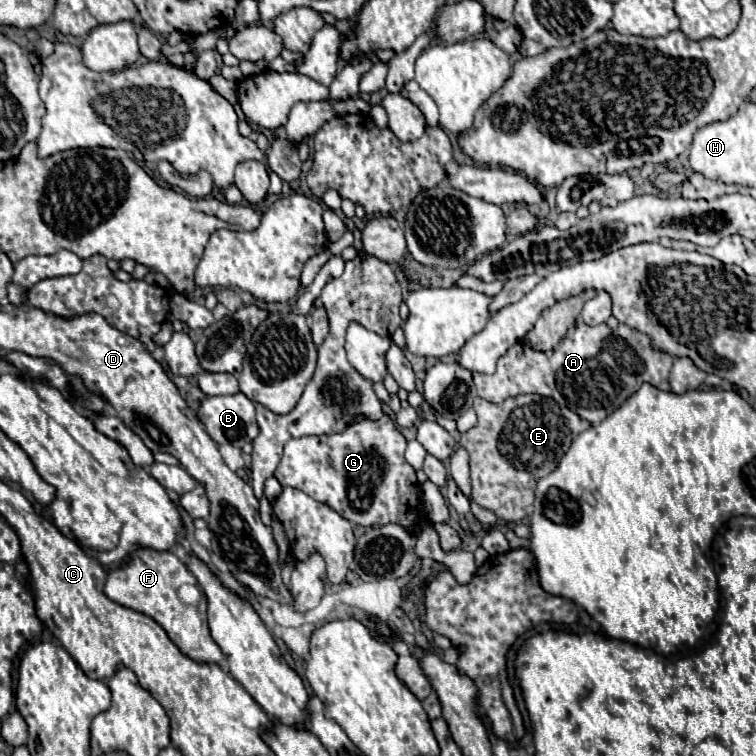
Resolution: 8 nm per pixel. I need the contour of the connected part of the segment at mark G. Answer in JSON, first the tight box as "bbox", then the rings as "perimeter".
{"bbox":[273,414,427,528],"perimeter":[[[357,414],[343,432],[303,436],[287,442],[273,476],[281,486],[299,488],[311,494],[311,498],[327,502],[353,524],[373,526],[395,522],[405,528],[415,528],[427,522],[427,518],[423,514],[415,470],[403,456],[405,444],[405,436],[387,414],[379,420]]]}

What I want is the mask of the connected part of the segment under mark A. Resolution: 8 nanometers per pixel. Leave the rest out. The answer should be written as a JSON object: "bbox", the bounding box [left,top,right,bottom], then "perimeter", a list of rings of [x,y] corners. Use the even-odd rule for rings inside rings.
{"bbox":[473,320,673,424],"perimeter":[[[577,320],[577,324],[567,332],[567,336],[565,336],[553,350],[549,350],[549,352],[537,352],[537,350],[533,350],[531,346],[527,346],[525,342],[519,342],[519,344],[511,346],[511,350],[497,362],[497,372],[495,372],[495,374],[491,374],[491,376],[487,376],[487,374],[473,374],[473,380],[475,380],[475,386],[477,386],[477,394],[479,394],[481,398],[489,400],[489,402],[499,404],[499,402],[503,402],[503,400],[507,400],[507,398],[511,398],[511,396],[519,396],[519,394],[541,394],[541,396],[553,398],[553,400],[555,400],[557,404],[561,404],[561,406],[565,404],[569,410],[573,410],[577,416],[581,416],[581,418],[587,420],[589,424],[599,424],[599,422],[603,422],[603,418],[607,418],[607,414],[611,414],[611,410],[617,410],[635,390],[639,390],[639,386],[641,386],[643,382],[649,382],[649,384],[657,386],[659,390],[669,390],[669,370],[671,370],[671,366],[673,366],[673,356],[669,356],[667,352],[655,350],[655,348],[651,346],[649,336],[643,334],[643,332],[637,332],[637,330],[633,330],[633,328],[625,326],[625,324],[619,324],[617,330],[611,330],[607,324],[587,326],[583,320]]]}

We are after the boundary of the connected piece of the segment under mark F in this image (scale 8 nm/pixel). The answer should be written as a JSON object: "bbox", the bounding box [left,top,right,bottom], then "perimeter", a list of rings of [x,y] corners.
{"bbox":[105,548,227,664],"perimeter":[[[149,548],[135,550],[127,564],[109,570],[105,594],[113,602],[153,618],[187,658],[205,664],[223,664],[227,660],[223,650],[209,634],[207,600],[200,591],[197,578],[173,552],[157,552]]]}

